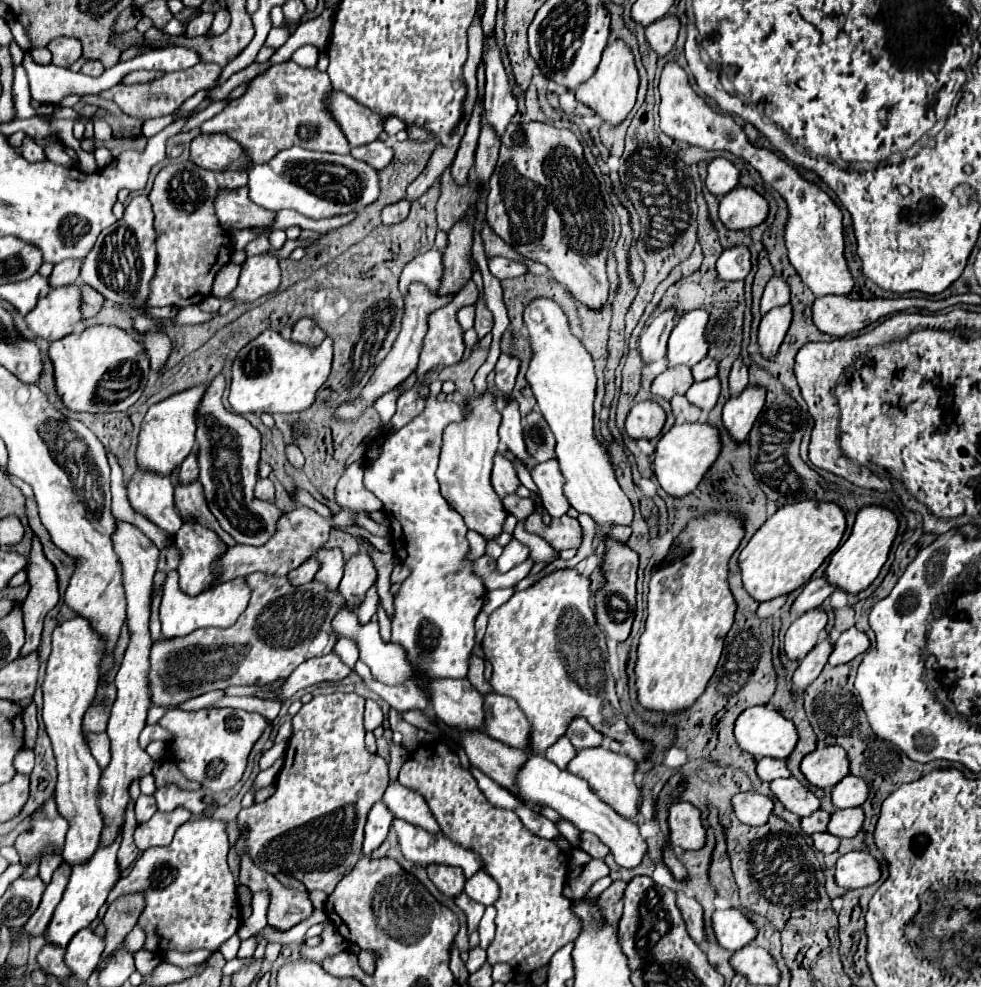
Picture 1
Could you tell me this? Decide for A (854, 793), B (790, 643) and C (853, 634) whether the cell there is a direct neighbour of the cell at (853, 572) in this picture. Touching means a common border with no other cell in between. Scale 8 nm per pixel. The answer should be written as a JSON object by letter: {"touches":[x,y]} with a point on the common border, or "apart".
{"A":"apart","B":"apart","C":"apart"}

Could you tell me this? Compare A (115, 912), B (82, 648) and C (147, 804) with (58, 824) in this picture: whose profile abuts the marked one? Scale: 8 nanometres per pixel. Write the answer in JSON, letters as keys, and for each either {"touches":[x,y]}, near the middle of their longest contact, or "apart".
{"A":"apart","B":{"touches":[63,818]},"C":"apart"}

